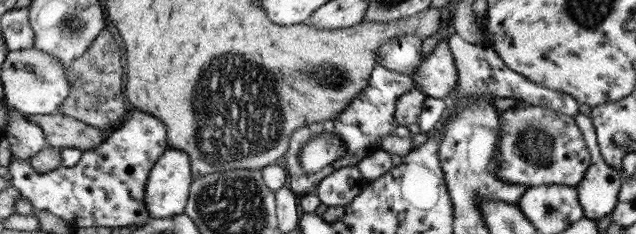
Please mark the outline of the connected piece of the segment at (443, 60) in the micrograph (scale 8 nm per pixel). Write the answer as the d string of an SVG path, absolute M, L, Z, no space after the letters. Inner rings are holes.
M441 38L437 42L437 47L419 63L409 78L410 86L421 89L427 97L450 99L449 92L457 86L459 76L447 39Z

